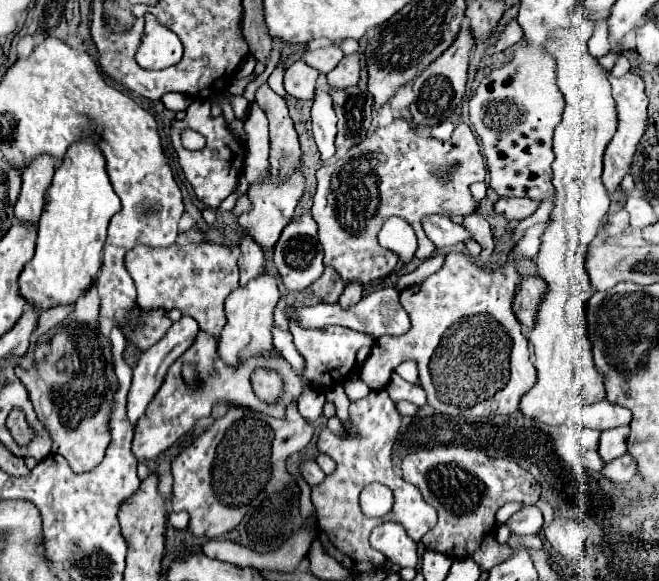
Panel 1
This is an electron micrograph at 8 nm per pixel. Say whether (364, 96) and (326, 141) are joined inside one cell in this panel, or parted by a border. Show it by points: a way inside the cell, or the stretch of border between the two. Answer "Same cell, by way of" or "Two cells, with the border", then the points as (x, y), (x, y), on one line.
Two cells, with the border (328, 92), (328, 94), (332, 97), (334, 112), (337, 114), (337, 148)

